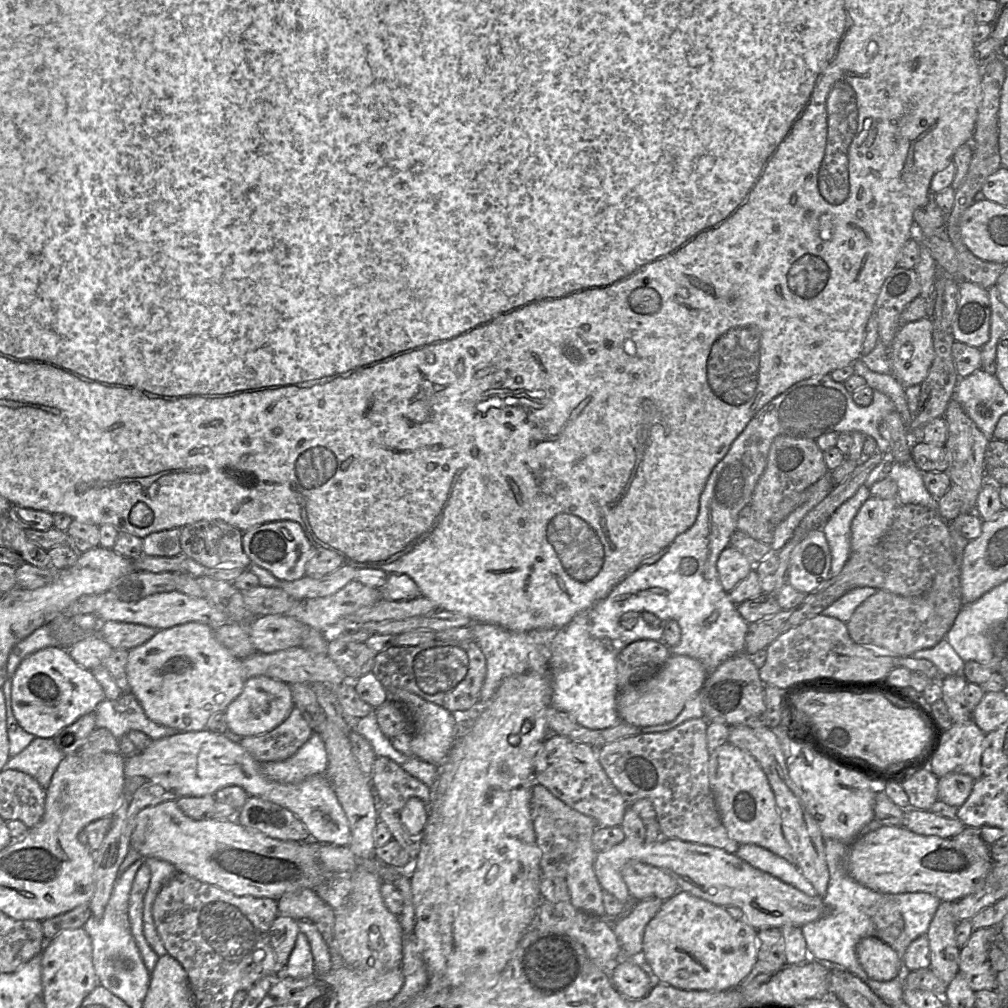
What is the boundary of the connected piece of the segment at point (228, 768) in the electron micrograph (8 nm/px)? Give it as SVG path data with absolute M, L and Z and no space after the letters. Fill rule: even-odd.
M209 730L180 732L178 734L152 740L151 744L141 753L125 757L125 784L119 804L111 818L111 827L102 845L97 851L92 851L94 859L94 893L89 903L91 914L101 917L109 901L118 879L118 870L131 848L131 836L136 826L136 816L144 808L158 805L166 801L177 801L183 797L201 797L214 795L225 786L240 786L250 796L276 803L291 810L306 826L310 838L321 844L348 846L351 831L345 812L337 799L335 790L325 774L313 775L305 780L288 784L271 779L262 772L259 764L239 743L229 740L225 735Z

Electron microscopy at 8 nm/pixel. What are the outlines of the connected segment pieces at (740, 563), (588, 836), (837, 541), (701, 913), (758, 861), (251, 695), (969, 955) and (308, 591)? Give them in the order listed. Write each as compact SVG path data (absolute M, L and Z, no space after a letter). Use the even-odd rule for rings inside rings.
M727 546L717 560L720 582L726 592L731 592L755 568L749 558L733 547Z
M534 783L532 787L532 807L542 806L549 810L556 819L570 823L578 833L577 847L569 862L565 881L570 894L570 902L576 908L597 917L606 917L603 905L603 889L601 888L594 870L594 858L596 852L592 845L593 832L600 827L595 819L586 816L569 807L564 802L553 796L544 786Z
M862 485L822 526L831 553L830 579L842 570L852 552L851 523L870 496L870 489Z
M678 890L665 900L643 934L641 961L656 982L692 991L725 991L738 986L758 961L757 930L744 919L733 918L724 907Z
M741 844L735 854L754 868L795 887L807 896L817 895L812 884L794 864L769 850L755 844Z
M254 676L247 679L242 693L228 705L224 713L229 731L241 737L250 737L276 728L289 716L293 707L289 684L266 676Z
M999 926L974 929L967 943L960 948L959 973L973 991L996 989L988 953L999 932Z
M342 565L335 571L315 578L304 575L294 581L280 581L280 588L292 599L309 599L330 596L355 580L356 568Z

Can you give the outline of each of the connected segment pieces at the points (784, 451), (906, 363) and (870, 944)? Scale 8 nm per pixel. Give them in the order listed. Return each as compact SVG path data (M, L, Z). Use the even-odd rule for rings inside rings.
M777 436L770 446L766 468L756 484L750 505L763 519L771 521L786 497L805 492L827 473L823 451L815 440Z
M929 318L901 326L890 348L890 372L905 387L921 385L934 361Z
M864 937L856 946L857 959L870 979L890 981L903 973L900 956L878 937Z

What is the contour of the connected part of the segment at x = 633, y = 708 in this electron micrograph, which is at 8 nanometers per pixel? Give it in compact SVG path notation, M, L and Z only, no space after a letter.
M671 655L653 675L619 692L617 711L620 720L639 728L674 720L690 696L701 690L707 676L707 670L699 660L685 655Z

